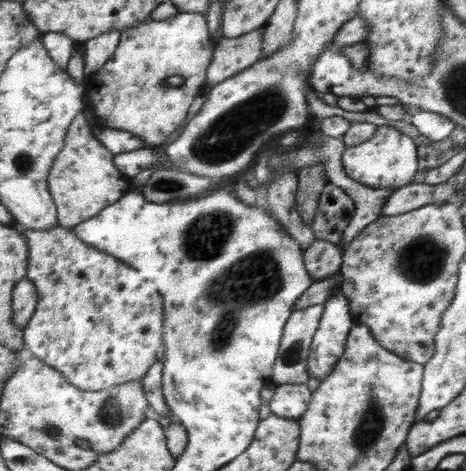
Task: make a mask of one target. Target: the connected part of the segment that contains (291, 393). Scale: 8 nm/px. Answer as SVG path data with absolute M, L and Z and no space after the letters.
M278 384L268 407L274 415L298 419L308 408L312 392L304 384Z

